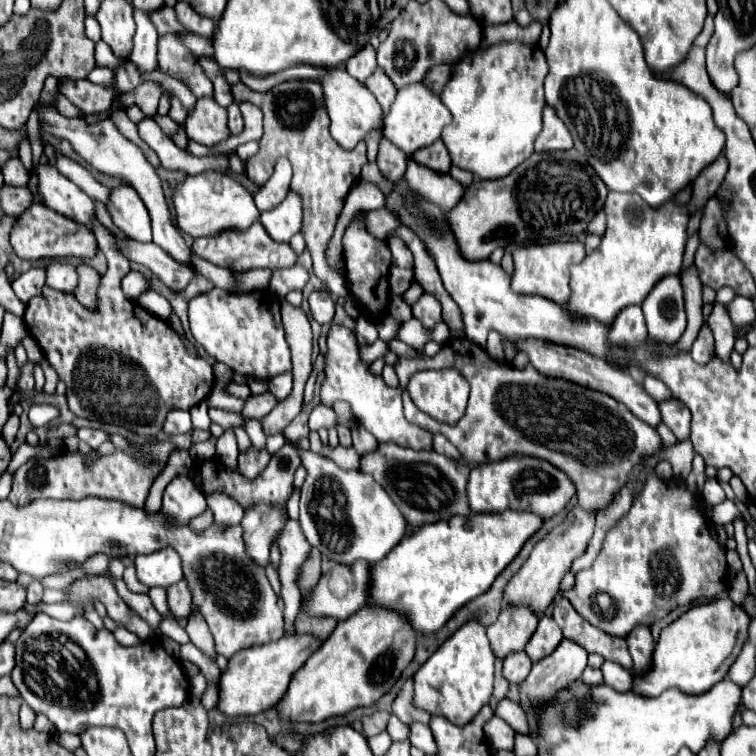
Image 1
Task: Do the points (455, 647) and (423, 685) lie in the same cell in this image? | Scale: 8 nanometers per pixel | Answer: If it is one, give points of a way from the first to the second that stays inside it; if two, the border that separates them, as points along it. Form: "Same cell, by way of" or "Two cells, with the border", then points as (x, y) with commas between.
Same cell, by way of (433, 662)

